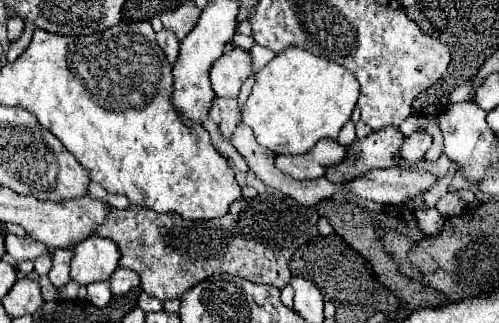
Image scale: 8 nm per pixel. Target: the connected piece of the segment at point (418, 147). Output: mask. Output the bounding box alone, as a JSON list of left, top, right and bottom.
[401,131,431,163]

